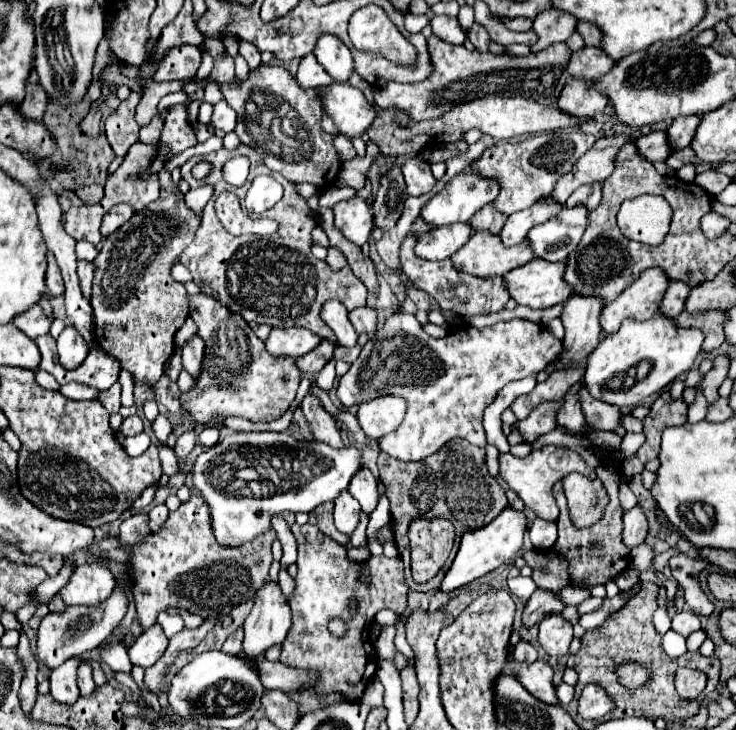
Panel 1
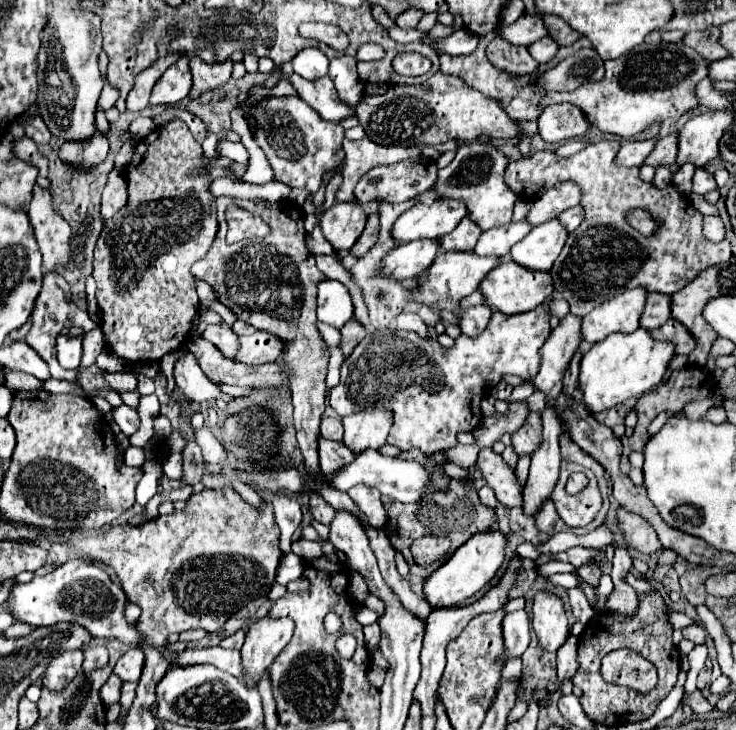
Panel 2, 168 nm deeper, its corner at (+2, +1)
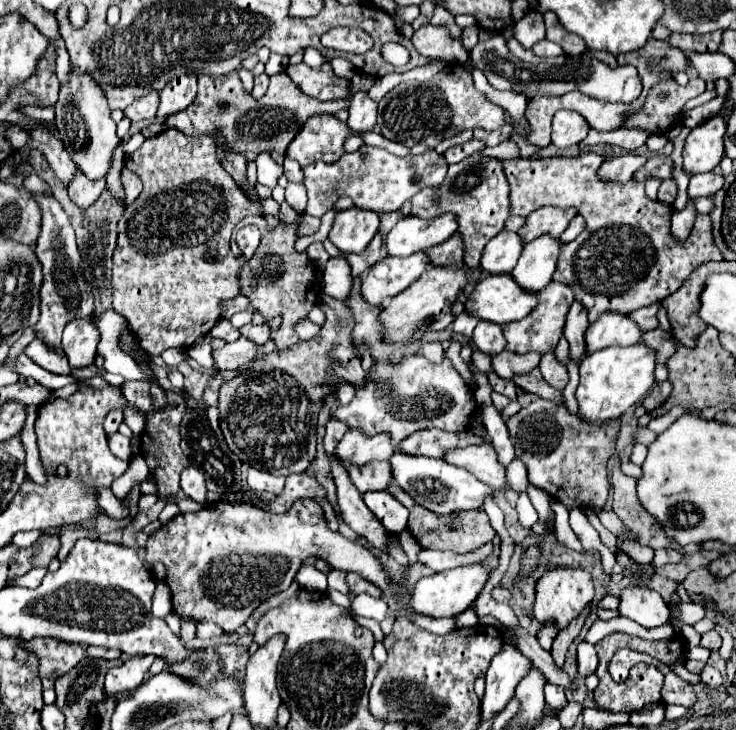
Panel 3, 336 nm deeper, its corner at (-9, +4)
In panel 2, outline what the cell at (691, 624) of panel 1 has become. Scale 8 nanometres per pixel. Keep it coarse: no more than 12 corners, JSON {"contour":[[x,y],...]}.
{"contour":[[699,624],[683,628],[693,644],[705,644],[707,632]]}

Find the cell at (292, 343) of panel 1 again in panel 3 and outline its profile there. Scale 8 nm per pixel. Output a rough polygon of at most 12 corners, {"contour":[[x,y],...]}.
{"contour":[[240,337],[214,351],[216,367],[246,369],[260,347]]}

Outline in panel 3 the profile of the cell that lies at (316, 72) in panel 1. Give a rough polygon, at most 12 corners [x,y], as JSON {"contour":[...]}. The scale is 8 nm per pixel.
{"contour":[[316,49],[304,51],[304,63],[320,67],[328,59]]}

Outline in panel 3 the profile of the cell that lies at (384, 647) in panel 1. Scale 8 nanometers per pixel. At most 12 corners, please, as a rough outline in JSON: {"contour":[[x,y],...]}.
{"contour":[[348,573],[346,583],[354,593],[384,597],[378,585]]}

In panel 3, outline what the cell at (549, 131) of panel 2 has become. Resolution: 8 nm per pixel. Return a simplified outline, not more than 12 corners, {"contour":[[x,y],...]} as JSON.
{"contour":[[558,111],[552,119],[552,143],[578,145],[590,127],[576,111]]}

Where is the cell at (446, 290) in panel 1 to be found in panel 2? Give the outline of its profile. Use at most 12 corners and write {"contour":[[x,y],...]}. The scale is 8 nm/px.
{"contour":[[481,304],[461,318],[465,336],[475,338],[487,328],[491,310]]}

